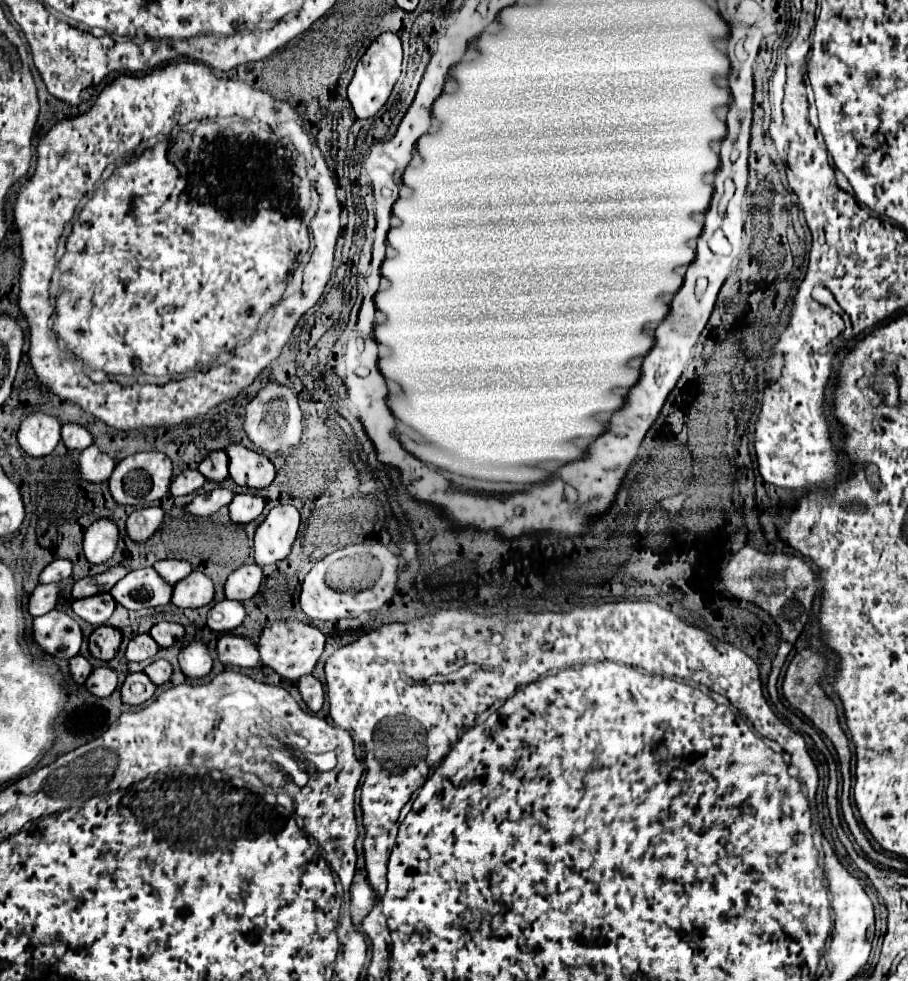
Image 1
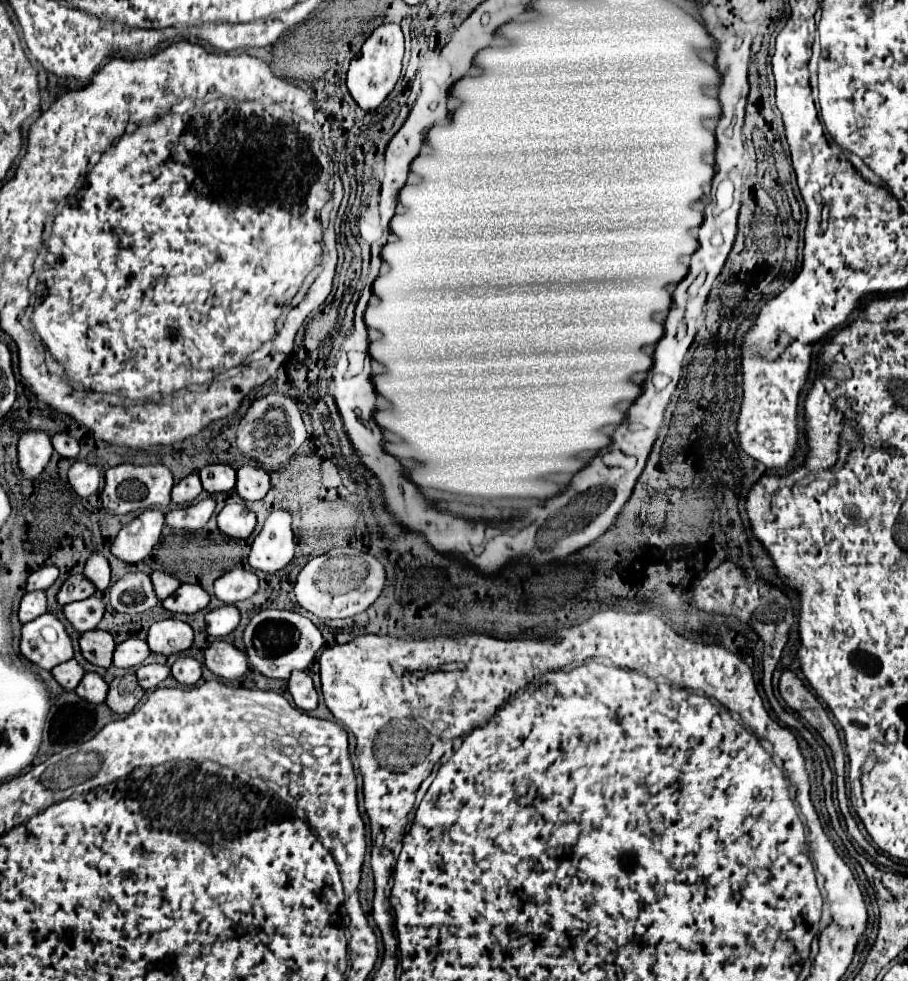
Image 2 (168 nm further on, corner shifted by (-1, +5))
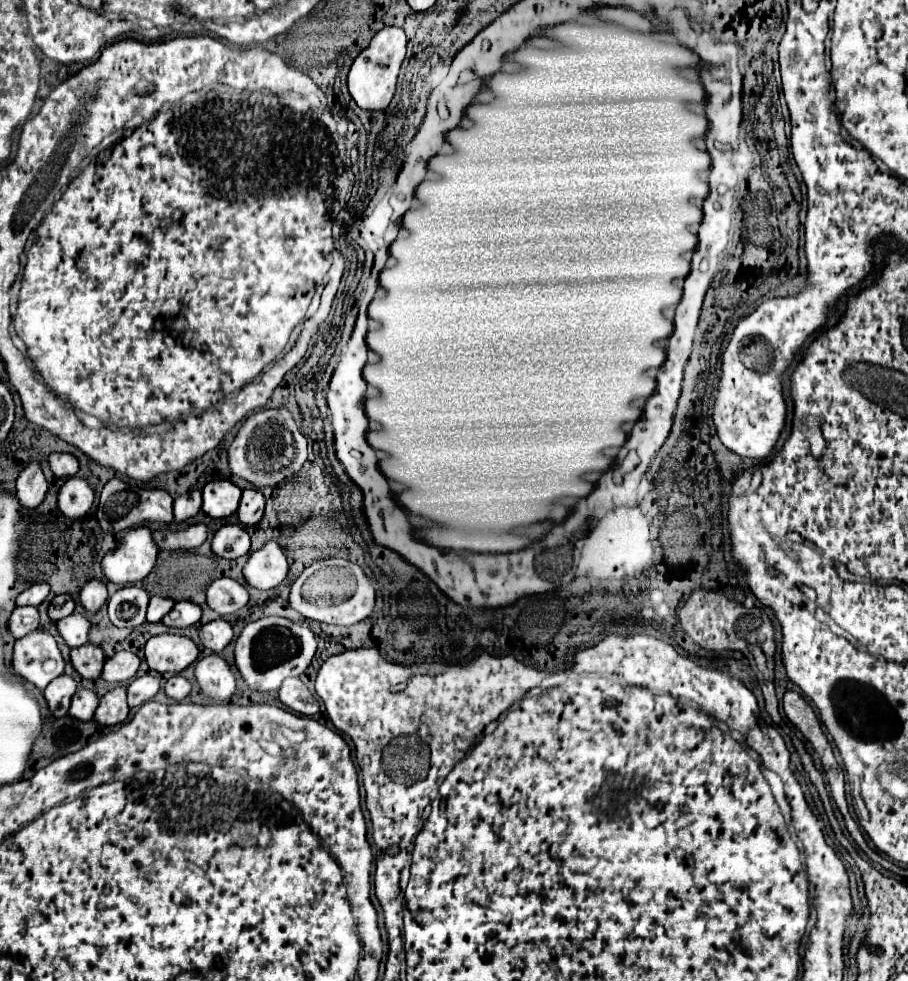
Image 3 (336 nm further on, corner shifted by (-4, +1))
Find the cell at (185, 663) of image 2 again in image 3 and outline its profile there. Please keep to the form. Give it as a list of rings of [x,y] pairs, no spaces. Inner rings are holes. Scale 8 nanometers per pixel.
[[[174,675],[166,683],[166,695],[174,701],[184,701],[190,695],[190,691],[192,691],[192,683],[182,675]]]

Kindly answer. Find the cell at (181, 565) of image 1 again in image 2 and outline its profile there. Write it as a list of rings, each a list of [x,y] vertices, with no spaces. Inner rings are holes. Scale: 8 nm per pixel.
[[[153,573],[151,583],[153,583],[157,599],[161,599],[161,601],[165,601],[169,595],[173,595],[173,591],[177,591],[177,587],[181,585],[173,575],[167,575],[167,573]]]

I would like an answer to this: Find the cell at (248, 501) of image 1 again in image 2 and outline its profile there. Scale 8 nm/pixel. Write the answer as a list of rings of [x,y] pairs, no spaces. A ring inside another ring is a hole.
[[[243,503],[225,505],[217,515],[219,531],[231,539],[247,539],[253,533],[255,523],[255,513],[251,513]]]

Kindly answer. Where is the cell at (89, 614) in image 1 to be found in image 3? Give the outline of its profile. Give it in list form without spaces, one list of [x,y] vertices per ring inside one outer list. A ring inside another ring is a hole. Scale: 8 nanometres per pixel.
[[[74,611],[72,615],[64,617],[58,621],[58,631],[64,637],[68,647],[80,647],[88,641],[88,633],[90,633],[92,623],[78,611]]]

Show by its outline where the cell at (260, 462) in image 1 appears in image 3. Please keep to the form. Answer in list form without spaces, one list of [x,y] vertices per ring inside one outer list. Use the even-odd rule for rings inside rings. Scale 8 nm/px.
[[[244,489],[242,499],[240,499],[240,507],[238,507],[240,523],[256,525],[262,519],[264,505],[266,505],[266,499],[260,489]]]

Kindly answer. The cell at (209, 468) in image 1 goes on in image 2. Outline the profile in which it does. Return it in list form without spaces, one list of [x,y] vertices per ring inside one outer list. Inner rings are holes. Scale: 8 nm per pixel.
[[[207,465],[199,471],[203,489],[207,493],[229,493],[235,487],[235,469],[229,465]]]

